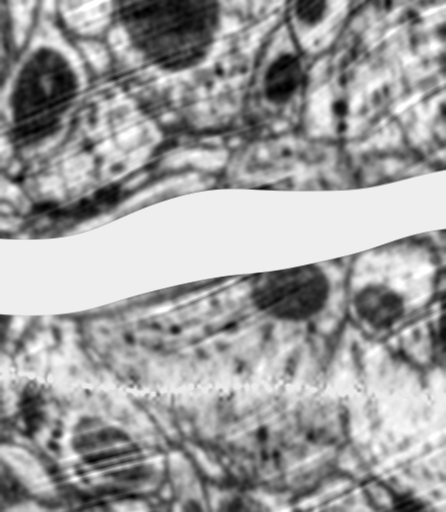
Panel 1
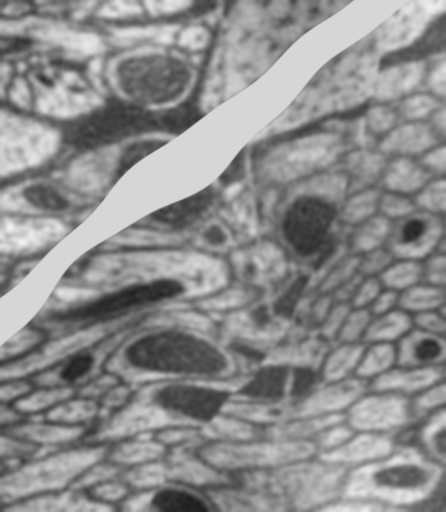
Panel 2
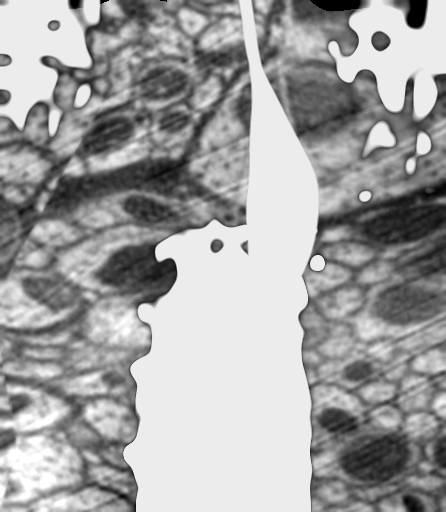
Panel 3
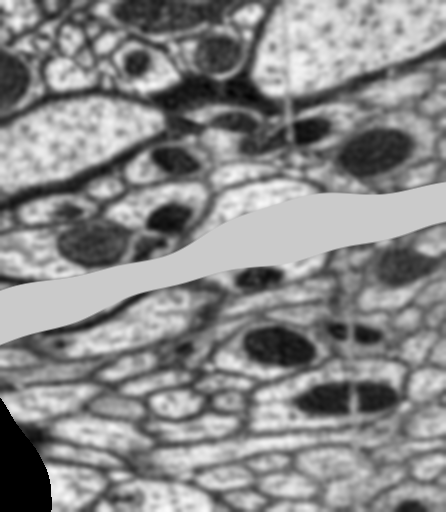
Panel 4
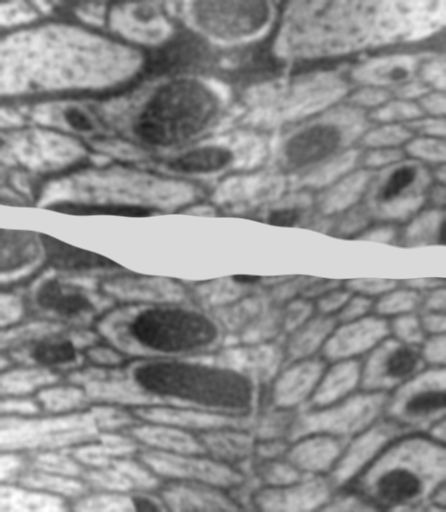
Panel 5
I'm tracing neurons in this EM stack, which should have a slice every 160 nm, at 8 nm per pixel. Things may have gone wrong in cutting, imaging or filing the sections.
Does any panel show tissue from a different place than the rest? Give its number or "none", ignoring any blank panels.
1

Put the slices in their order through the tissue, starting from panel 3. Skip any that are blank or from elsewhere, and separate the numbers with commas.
3, 4, 2, 5

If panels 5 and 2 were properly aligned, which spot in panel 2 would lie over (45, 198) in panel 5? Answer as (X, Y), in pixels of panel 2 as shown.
(1, 276)

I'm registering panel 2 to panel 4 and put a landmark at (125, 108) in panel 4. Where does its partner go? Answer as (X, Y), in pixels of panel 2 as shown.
(6, 133)

